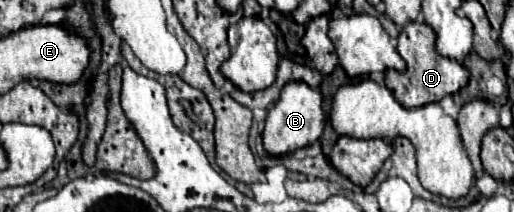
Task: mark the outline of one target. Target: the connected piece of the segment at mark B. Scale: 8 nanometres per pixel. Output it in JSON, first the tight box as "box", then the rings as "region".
{"box":[262,82,324,156],"region":[[[302,82],[286,84],[286,88],[282,88],[282,96],[278,98],[278,104],[274,104],[268,110],[266,126],[262,132],[264,150],[272,156],[290,154],[298,148],[304,148],[304,146],[310,146],[312,142],[316,142],[322,134],[322,128],[324,128],[322,94],[318,90],[312,90],[308,84],[302,84]]]}

